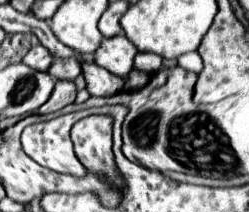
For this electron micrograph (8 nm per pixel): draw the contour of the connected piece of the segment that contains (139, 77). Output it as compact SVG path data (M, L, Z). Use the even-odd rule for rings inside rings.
M132 70L132 74L128 74L128 78L126 78L126 90L136 90L140 84L148 84L148 80L150 80L150 76L146 76L144 72L136 72L136 70Z

